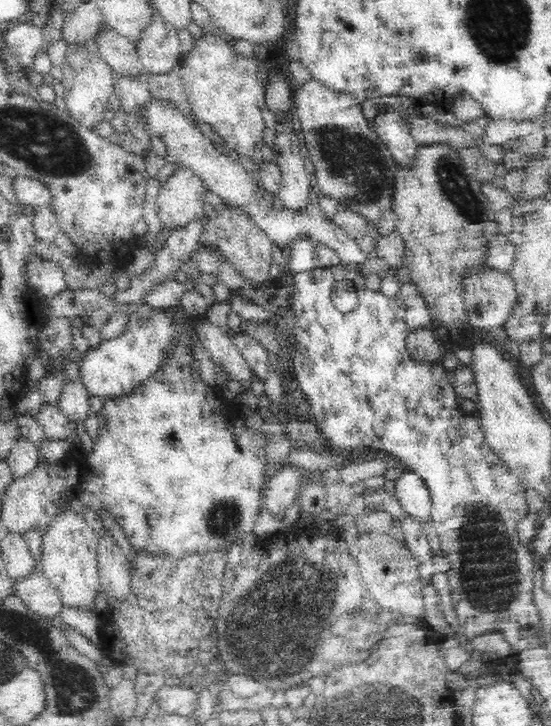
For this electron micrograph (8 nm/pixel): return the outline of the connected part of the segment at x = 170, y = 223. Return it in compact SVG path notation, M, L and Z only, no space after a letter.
M180 168L159 188L156 206L161 224L174 230L204 216L207 192L192 170Z

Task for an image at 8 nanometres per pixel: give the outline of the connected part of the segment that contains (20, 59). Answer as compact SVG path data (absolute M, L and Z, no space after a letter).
M32 23L12 26L6 32L4 42L22 70L32 67L36 52L47 46L43 29Z

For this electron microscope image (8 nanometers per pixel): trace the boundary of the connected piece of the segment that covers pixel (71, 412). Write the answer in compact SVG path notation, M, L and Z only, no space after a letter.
M73 383L64 386L64 392L62 392L57 406L70 422L82 426L86 422L88 414L92 413L90 406L90 398L92 396L83 384Z

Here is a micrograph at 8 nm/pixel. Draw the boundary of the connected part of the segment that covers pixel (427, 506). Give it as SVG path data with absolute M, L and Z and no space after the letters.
M404 472L395 480L395 496L407 514L422 523L429 522L433 507L432 497L418 473Z

